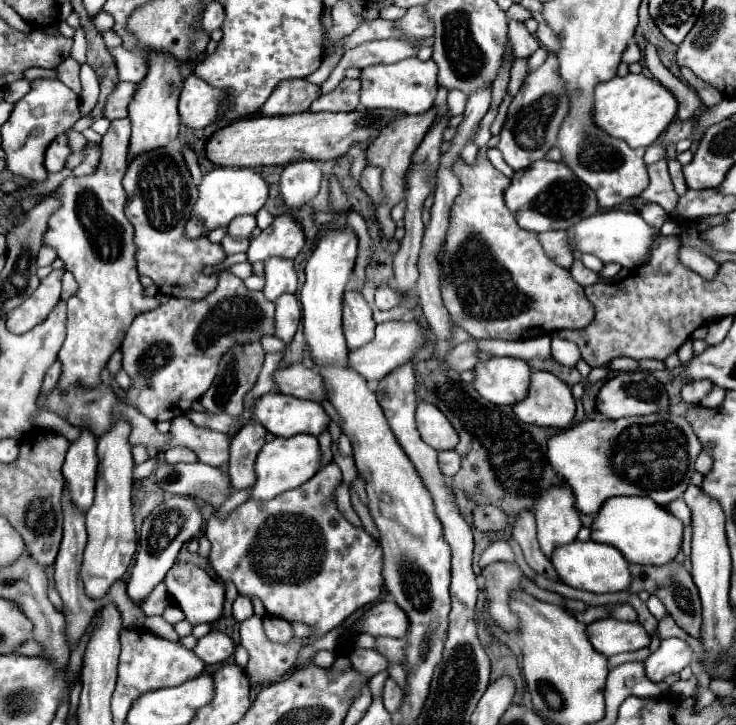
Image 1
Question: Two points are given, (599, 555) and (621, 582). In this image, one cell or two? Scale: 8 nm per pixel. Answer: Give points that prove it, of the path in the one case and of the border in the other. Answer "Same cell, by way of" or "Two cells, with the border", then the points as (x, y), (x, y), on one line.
Same cell, by way of (602, 566)

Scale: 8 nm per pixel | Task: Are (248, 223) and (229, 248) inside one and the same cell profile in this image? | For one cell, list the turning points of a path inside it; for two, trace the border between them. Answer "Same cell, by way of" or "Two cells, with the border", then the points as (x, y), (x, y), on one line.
Two cells, with the border (227, 235), (237, 240), (250, 239)

